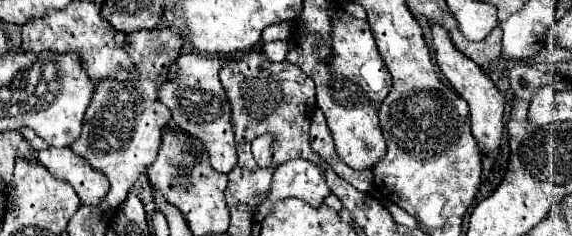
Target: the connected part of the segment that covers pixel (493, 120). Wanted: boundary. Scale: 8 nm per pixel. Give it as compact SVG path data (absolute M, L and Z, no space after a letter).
M433 26L431 34L433 34L433 46L435 46L435 52L437 52L437 64L439 64L441 72L451 82L451 86L459 92L459 96L469 104L471 134L473 134L473 138L477 140L477 144L481 146L481 150L485 154L497 156L499 154L499 146L501 146L501 138L503 138L503 130L505 130L505 126L503 126L505 104L503 104L501 92L495 88L495 84L491 82L491 78L487 78L485 72L477 64L473 64L473 60L461 56L453 48L453 44L449 40L449 34L443 28Z

